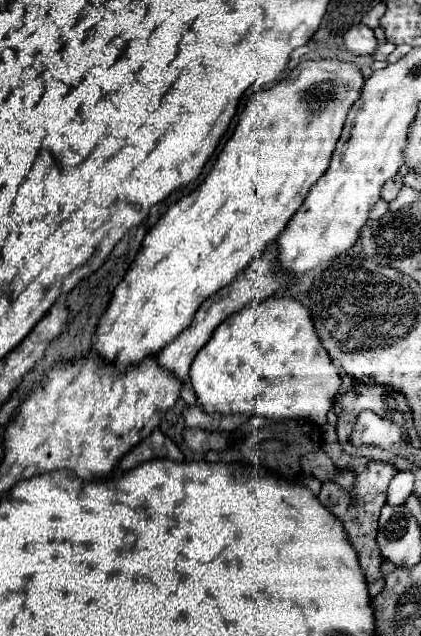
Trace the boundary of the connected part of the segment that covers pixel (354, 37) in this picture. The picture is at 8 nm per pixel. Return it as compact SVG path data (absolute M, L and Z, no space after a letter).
M355 25L343 35L345 47L355 55L371 55L377 49L377 39L373 35L373 29L367 25Z

